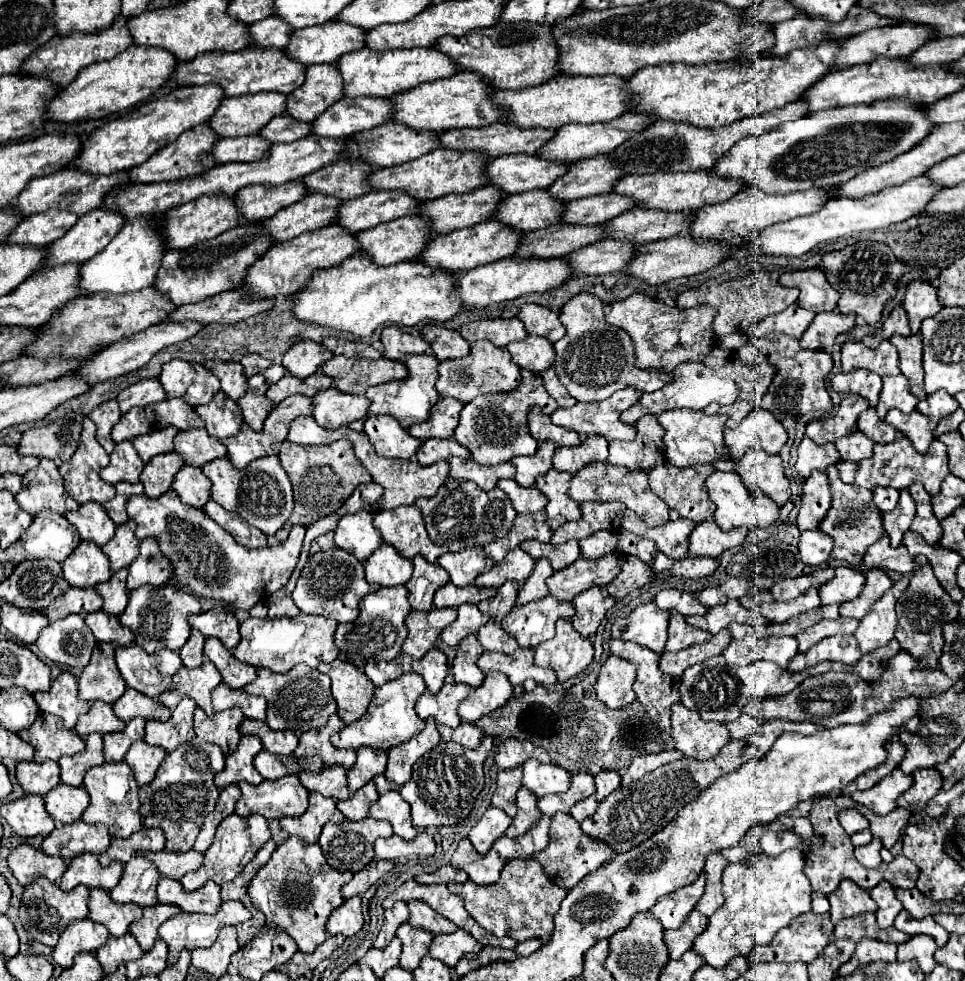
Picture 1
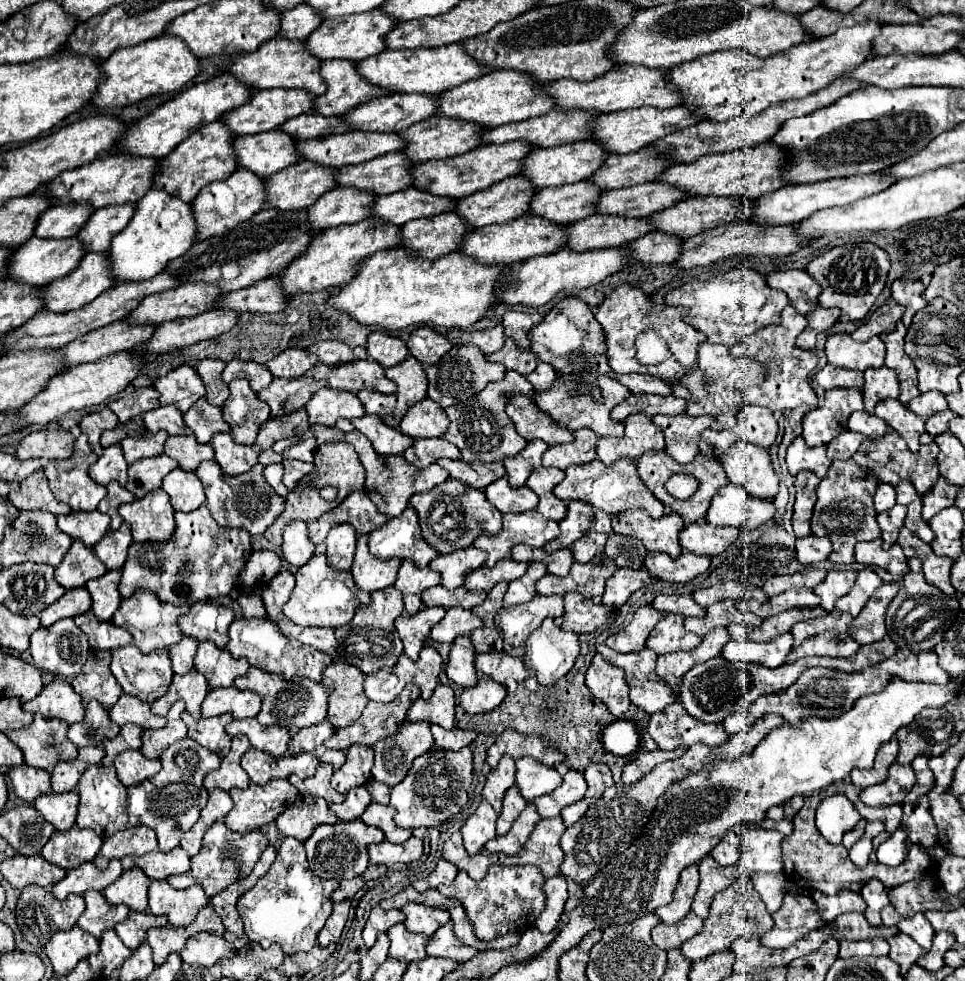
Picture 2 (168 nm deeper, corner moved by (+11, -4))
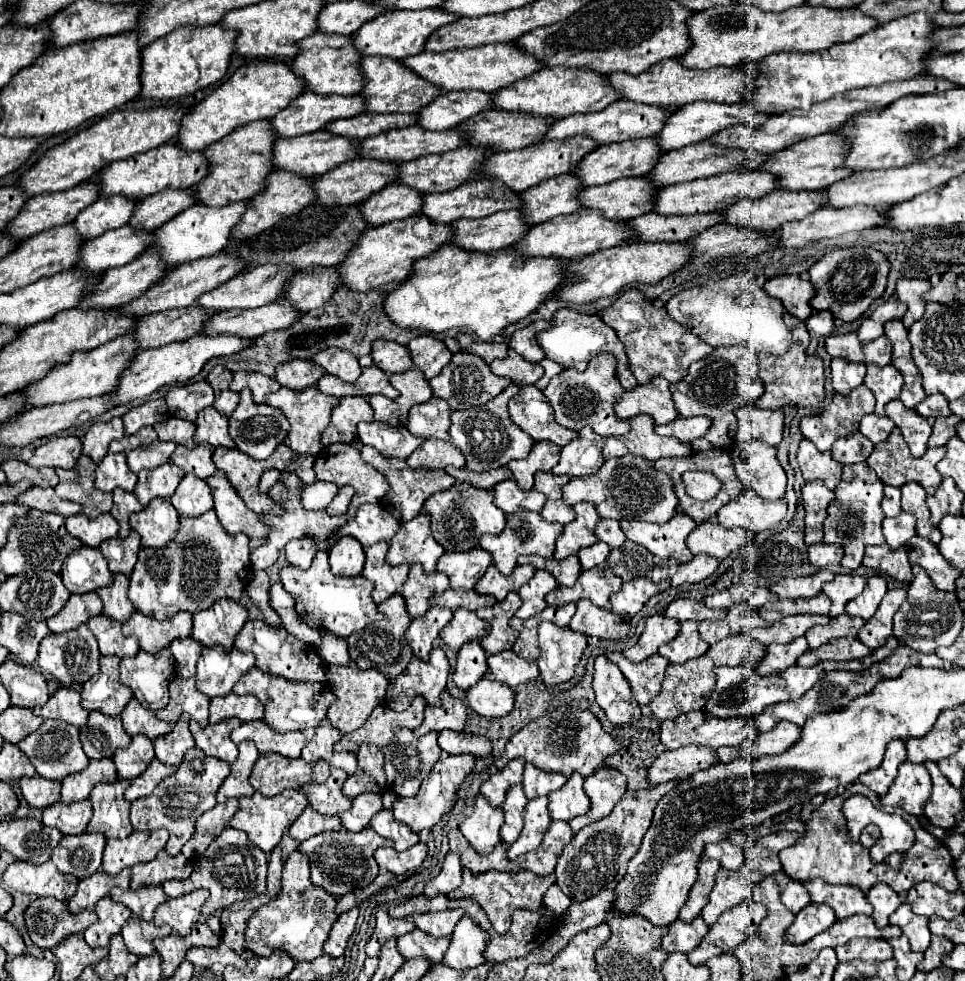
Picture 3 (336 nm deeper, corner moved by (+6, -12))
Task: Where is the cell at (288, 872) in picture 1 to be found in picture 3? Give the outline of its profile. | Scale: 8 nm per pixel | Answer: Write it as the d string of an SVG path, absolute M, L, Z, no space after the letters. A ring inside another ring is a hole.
M296 849L284 863L282 889L278 897L262 905L262 909L256 909L246 923L246 945L250 945L250 949L262 957L268 957L272 951L278 949L290 953L296 963L314 961L324 953L322 945L328 939L332 923L338 919L334 907L336 897L332 893L326 893L322 887L314 887L314 883L310 881L308 857L306 853Z

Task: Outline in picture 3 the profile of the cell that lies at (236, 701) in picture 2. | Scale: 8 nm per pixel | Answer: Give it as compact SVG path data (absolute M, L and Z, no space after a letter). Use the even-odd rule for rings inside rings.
M230 693L226 697L214 697L210 701L210 723L218 723L230 717L238 717L242 723L256 721L264 717L264 705L254 695L236 695Z

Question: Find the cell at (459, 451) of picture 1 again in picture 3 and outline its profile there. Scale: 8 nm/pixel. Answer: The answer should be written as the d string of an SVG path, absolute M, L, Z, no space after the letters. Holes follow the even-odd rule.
M426 439L408 459L406 463L414 469L444 469L448 465L464 467L464 455L450 443L440 439Z

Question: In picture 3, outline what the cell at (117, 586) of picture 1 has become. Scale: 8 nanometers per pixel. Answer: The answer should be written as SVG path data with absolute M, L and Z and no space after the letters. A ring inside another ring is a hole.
M114 575L112 583L108 587L96 589L96 593L104 603L102 613L106 617L118 623L124 623L130 617L134 605L128 599L128 577L126 575Z

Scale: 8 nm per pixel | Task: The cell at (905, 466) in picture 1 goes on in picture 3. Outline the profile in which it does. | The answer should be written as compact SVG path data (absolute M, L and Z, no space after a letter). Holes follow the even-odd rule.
M894 429L892 435L890 435L886 441L874 445L874 451L872 451L872 455L868 457L866 463L876 471L876 475L884 481L884 485L902 487L904 483L916 481L916 483L920 483L920 485L924 487L924 491L926 491L928 495L934 495L936 489L938 489L938 485L940 485L940 481L942 481L942 475L936 471L936 463L944 457L944 453L946 453L946 447L936 447L936 449L928 449L928 451L924 453L924 457L916 459L916 457L912 457L908 445L904 443L900 431Z

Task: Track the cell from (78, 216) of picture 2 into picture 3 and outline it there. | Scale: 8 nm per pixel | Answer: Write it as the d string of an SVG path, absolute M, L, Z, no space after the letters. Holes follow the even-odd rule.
M100 197L78 213L74 227L84 241L94 239L110 229L126 225L134 211L134 205L136 201L130 201L126 197Z

